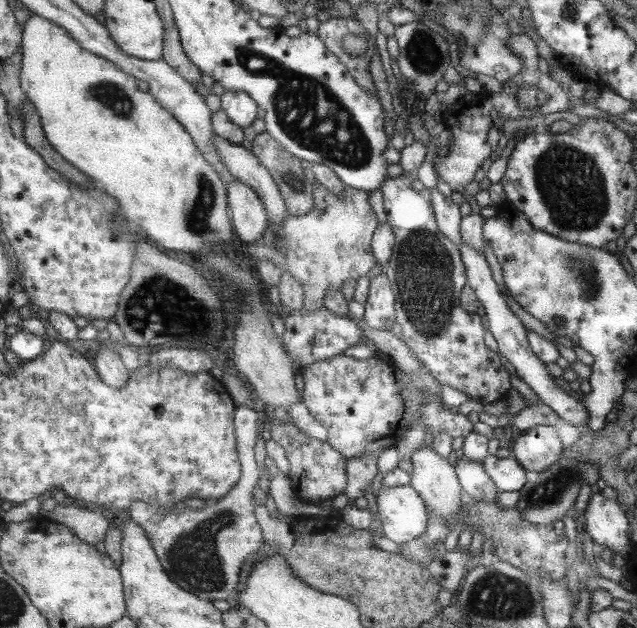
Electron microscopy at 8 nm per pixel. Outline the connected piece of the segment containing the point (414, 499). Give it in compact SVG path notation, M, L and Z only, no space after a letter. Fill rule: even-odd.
M409 485L378 488L376 492L376 511L383 536L397 545L417 538L426 527L428 512L423 499Z

